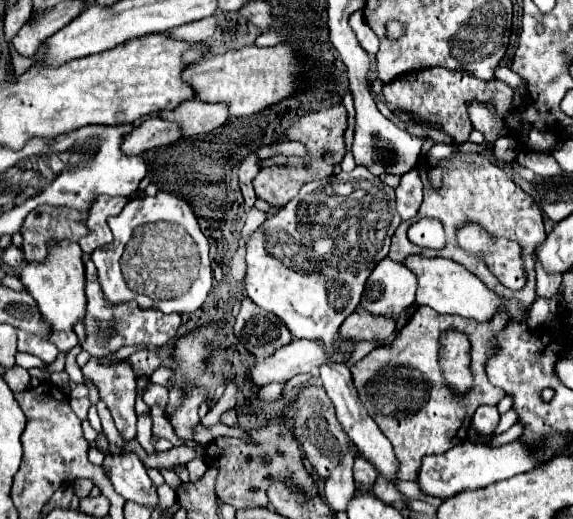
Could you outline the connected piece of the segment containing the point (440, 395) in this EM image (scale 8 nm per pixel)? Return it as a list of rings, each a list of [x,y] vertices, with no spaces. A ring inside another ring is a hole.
[[[422,305],[391,346],[379,346],[351,366],[353,382],[363,406],[393,444],[395,456],[401,464],[399,480],[417,480],[423,456],[443,454],[445,450],[465,442],[473,412],[481,404],[499,404],[499,400],[505,396],[503,390],[499,392],[495,386],[491,386],[485,374],[485,358],[489,358],[493,352],[493,338],[501,328],[505,328],[505,324],[505,318],[495,318],[491,324],[485,324],[438,314],[431,307]],[[447,328],[457,328],[471,340],[471,370],[475,390],[473,394],[467,394],[467,398],[455,398],[447,390],[437,364],[439,336]]]

